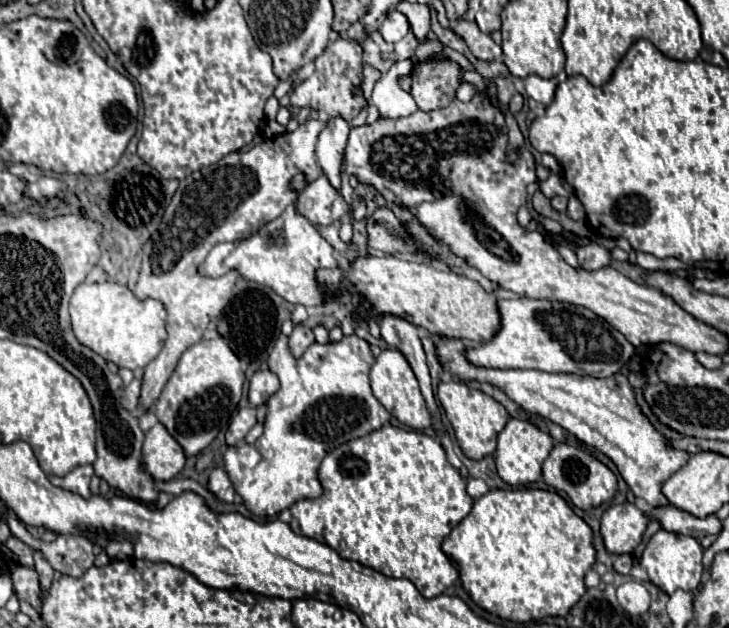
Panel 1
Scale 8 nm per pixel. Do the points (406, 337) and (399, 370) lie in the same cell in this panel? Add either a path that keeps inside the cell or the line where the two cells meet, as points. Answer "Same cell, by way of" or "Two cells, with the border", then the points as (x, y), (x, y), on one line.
Two cells, with the border (389, 348), (399, 349), (400, 353), (406, 357), (406, 361), (410, 364), (431, 415), (431, 429)

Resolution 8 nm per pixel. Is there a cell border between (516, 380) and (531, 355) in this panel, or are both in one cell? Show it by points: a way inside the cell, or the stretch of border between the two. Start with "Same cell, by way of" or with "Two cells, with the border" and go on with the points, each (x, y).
Two cells, with the border (467, 345), (464, 355), (474, 367), (503, 370), (537, 369), (548, 373), (573, 373), (574, 375), (597, 378), (608, 377)

